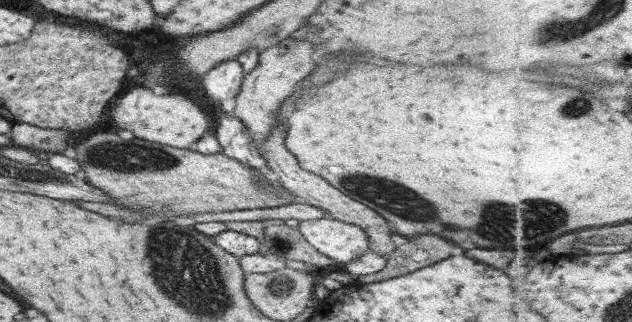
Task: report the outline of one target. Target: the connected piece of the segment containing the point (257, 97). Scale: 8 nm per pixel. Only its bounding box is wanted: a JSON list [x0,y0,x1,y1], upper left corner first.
[233,37,316,139]

